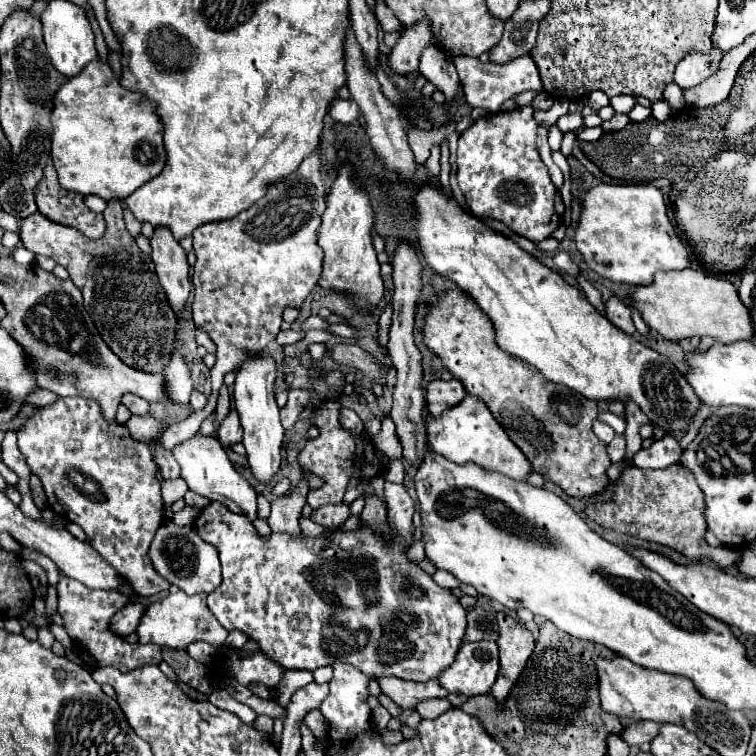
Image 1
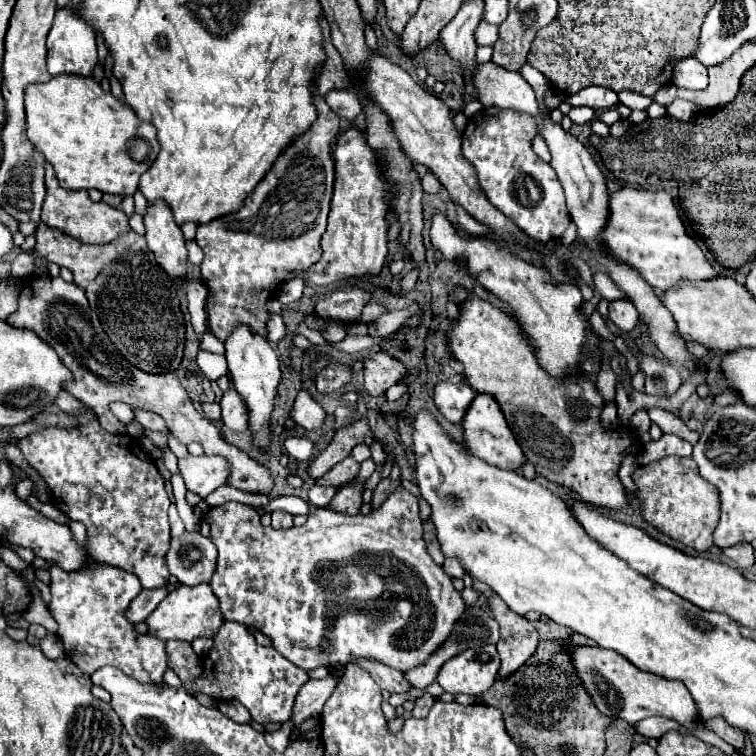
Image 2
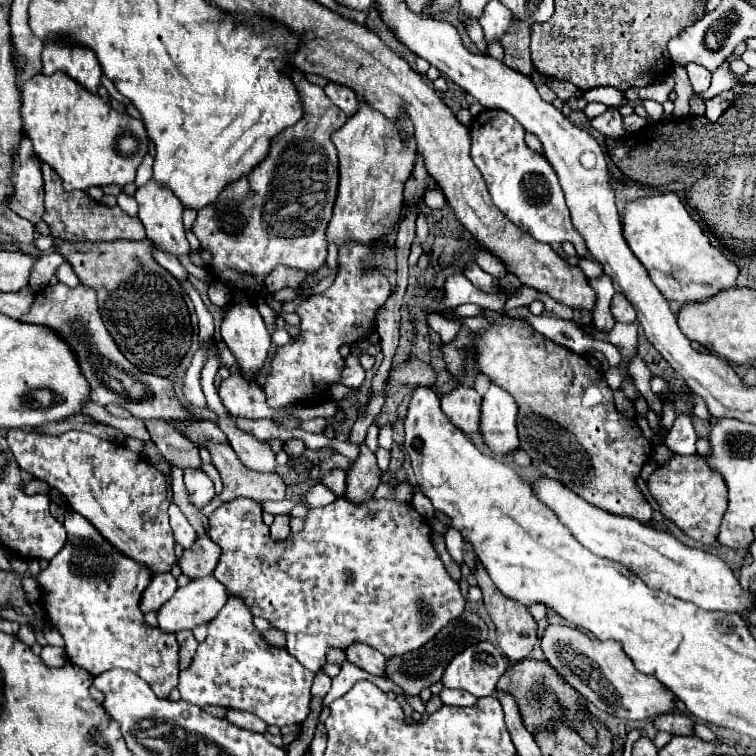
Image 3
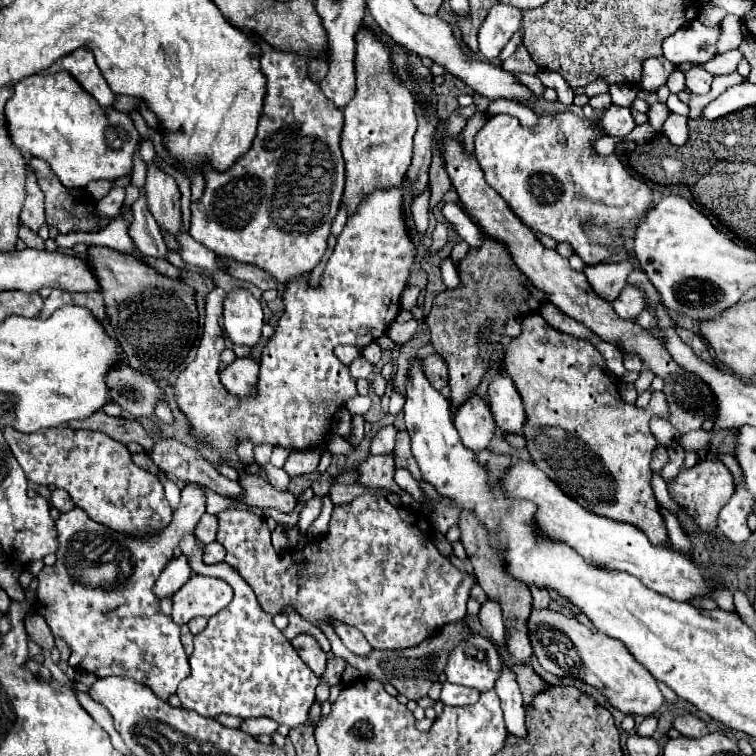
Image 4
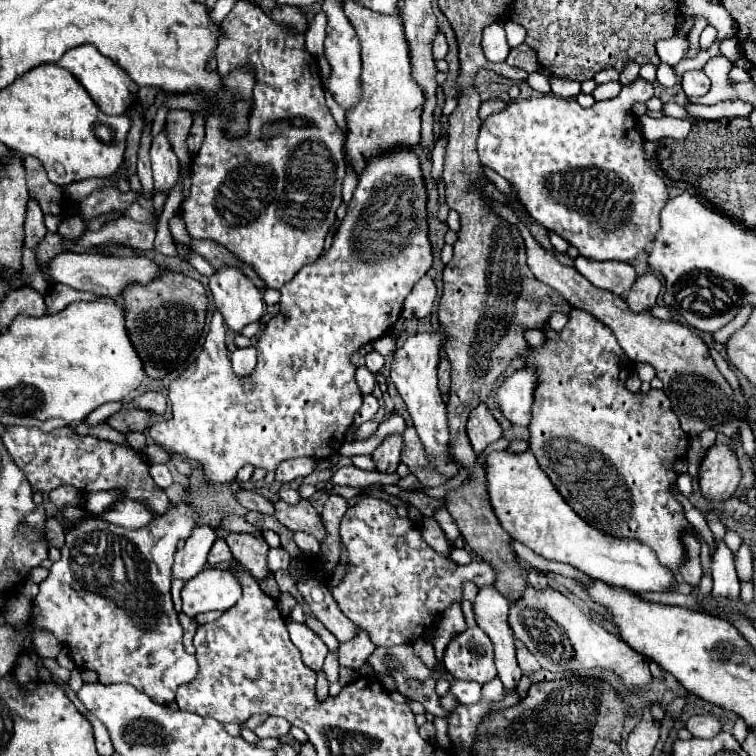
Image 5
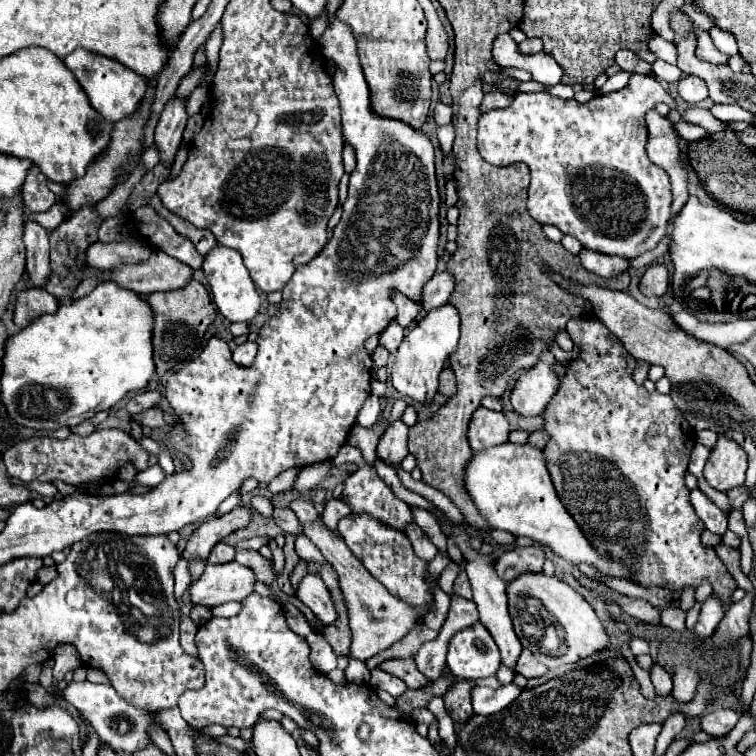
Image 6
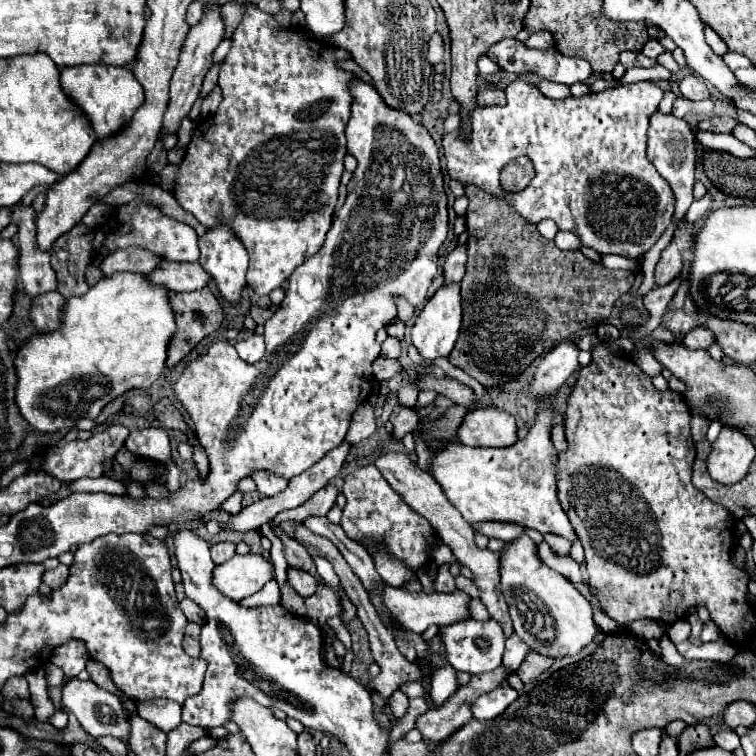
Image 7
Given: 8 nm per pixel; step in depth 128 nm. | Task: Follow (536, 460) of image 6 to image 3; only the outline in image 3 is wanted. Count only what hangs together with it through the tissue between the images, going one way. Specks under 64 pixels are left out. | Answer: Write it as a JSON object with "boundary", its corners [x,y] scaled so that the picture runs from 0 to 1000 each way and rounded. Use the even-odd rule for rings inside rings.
{"boundary":[[[714,630],[701,640],[704,648],[712,653],[712,659],[738,683],[738,688],[751,701],[757,701],[757,709],[762,709],[762,714],[772,725],[778,725],[783,733],[794,738],[825,746],[833,757],[847,762],[847,767],[857,778],[876,780],[899,794],[915,796],[931,807],[976,812],[997,799],[997,786],[984,783],[979,778],[976,765],[952,738],[923,725],[910,725],[907,720],[894,714],[886,704],[876,704],[862,696],[852,696],[844,688],[812,683],[802,675],[794,675],[725,630]]]}

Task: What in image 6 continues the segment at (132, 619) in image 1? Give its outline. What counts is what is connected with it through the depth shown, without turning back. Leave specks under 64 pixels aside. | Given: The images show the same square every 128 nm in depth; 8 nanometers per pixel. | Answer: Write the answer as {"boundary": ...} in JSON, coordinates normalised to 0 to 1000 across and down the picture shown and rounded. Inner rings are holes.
{"boundary":[[[315,667],[307,677],[296,680],[294,685],[280,685],[275,690],[270,690],[249,714],[246,728],[243,728],[243,738],[254,741],[257,738],[275,738],[278,728],[302,706],[325,698],[331,693],[333,685],[333,672],[331,669],[320,669]]]}

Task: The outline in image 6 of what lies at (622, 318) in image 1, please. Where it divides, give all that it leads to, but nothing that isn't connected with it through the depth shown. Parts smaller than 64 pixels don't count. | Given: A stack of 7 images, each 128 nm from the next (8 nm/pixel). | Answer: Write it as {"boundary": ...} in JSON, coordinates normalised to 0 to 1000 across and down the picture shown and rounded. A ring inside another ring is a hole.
{"boundary":[[[862,349],[847,370],[847,384],[854,392],[876,392],[884,384],[884,376],[886,376],[884,354],[878,349]]]}

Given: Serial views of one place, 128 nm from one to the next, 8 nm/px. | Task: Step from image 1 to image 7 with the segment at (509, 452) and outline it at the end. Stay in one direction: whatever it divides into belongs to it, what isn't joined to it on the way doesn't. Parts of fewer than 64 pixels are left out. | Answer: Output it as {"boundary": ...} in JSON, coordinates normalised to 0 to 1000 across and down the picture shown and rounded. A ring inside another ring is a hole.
{"boundary":[[[743,450],[735,455],[735,460],[714,476],[701,508],[701,521],[712,526],[738,516],[754,500],[754,495],[767,489],[765,466],[767,460],[759,450]]]}

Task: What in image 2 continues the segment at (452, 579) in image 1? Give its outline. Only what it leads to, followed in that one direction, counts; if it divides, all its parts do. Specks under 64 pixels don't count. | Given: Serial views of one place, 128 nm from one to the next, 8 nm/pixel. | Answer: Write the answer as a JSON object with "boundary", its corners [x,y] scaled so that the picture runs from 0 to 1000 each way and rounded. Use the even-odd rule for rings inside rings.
{"boundary":[[[590,738],[590,743],[587,743],[585,751],[590,754],[593,762],[603,762],[603,765],[614,762],[614,751],[611,751],[611,743],[606,738]]]}

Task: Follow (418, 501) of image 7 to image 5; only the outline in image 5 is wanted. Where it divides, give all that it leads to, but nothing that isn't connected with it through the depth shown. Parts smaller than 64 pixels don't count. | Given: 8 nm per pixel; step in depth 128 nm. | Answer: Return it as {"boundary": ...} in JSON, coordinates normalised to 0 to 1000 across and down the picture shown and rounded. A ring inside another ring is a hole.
{"boundary":[[[638,775],[627,794],[627,812],[630,825],[648,841],[653,852],[656,868],[656,886],[659,897],[667,902],[667,910],[683,910],[685,899],[690,897],[690,886],[683,876],[683,854],[680,839],[672,825],[672,804],[675,796],[669,788],[656,783],[651,775]]]}

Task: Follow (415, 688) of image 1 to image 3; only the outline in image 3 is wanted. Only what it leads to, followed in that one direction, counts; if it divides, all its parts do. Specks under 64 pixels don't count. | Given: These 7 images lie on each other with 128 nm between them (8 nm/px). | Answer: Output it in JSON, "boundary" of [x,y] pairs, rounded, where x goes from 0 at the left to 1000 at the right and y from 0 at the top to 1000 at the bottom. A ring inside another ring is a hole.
{"boundary":[[[463,852],[458,857],[458,873],[471,878],[474,884],[497,892],[497,894],[508,894],[508,876],[511,870],[497,862],[492,854],[487,852]]]}

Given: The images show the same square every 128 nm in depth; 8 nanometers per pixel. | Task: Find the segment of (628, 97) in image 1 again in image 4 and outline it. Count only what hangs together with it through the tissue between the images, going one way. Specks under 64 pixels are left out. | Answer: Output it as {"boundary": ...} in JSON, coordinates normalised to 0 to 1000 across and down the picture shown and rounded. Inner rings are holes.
{"boundary":[[[892,90],[892,93],[889,93],[889,98],[886,98],[886,103],[884,103],[884,116],[886,116],[886,122],[892,122],[892,124],[907,119],[907,114],[905,114],[905,95],[902,95],[899,90]]]}

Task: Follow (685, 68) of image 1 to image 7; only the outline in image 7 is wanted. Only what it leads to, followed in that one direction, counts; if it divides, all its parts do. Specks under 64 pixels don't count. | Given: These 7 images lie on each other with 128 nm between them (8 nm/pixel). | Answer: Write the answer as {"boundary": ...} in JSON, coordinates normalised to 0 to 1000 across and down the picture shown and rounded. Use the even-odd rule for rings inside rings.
{"boundary":[[[910,98],[899,106],[899,124],[910,132],[931,132],[931,130],[939,130],[939,122],[937,122],[937,114],[931,106]]]}

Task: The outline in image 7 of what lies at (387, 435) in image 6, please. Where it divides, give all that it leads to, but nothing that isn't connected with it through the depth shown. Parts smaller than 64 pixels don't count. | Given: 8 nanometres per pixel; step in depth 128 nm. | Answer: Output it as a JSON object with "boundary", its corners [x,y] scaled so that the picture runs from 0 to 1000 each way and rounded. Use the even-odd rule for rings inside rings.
{"boundary":[[[526,534],[526,537],[519,542],[519,548],[516,548],[516,558],[521,561],[521,579],[524,579],[524,582],[532,582],[532,577],[534,577],[537,571],[545,571],[545,569],[550,566],[553,556],[556,556],[553,542],[548,542],[548,540],[542,540],[542,537]]]}

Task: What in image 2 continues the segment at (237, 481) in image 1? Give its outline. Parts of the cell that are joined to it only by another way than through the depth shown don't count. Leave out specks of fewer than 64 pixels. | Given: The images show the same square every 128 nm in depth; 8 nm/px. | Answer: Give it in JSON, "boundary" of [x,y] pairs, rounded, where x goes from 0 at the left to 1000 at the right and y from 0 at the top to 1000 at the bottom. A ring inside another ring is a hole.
{"boundary":[[[246,603],[235,608],[235,619],[246,646],[265,659],[272,659],[288,643],[296,643],[304,627],[302,614],[291,603]],[[368,656],[352,672],[339,672],[341,680],[360,677],[360,675],[366,673],[377,675],[388,681],[407,681],[407,677],[410,677],[410,669],[394,656]]]}

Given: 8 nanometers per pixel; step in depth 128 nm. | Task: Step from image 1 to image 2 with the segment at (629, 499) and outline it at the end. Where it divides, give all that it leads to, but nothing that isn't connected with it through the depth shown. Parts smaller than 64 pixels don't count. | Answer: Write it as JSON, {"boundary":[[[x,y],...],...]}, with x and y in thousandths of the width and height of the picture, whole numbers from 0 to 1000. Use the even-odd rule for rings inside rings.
{"boundary":[[[881,603],[847,616],[839,624],[844,659],[849,661],[852,685],[892,714],[931,730],[942,722],[942,704],[952,688],[952,651],[937,640],[915,606]]]}

